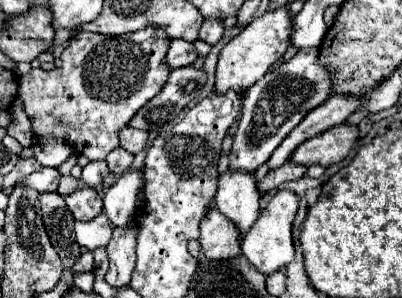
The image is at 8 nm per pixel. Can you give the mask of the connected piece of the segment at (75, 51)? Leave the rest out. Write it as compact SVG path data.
M144 28L120 36L104 36L84 30L72 34L66 48L60 54L62 64L58 68L50 72L36 68L20 76L18 96L22 98L24 110L32 122L32 134L66 142L72 146L76 154L82 154L88 160L104 160L108 152L112 152L118 146L118 132L124 126L128 126L132 116L164 86L170 72L164 58L168 42L170 40L162 28Z

